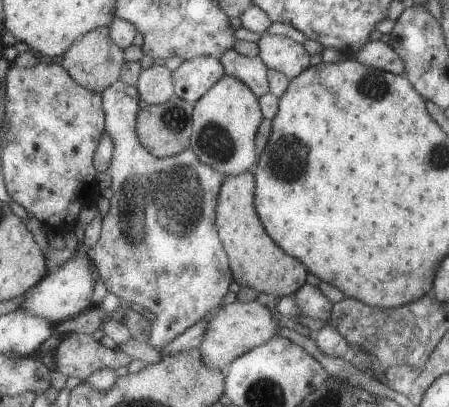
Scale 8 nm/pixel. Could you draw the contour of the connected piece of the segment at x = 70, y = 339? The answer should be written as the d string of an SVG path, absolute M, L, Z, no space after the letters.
M64 334L55 348L56 371L81 381L95 370L115 370L132 360L123 351L106 348L92 335Z

